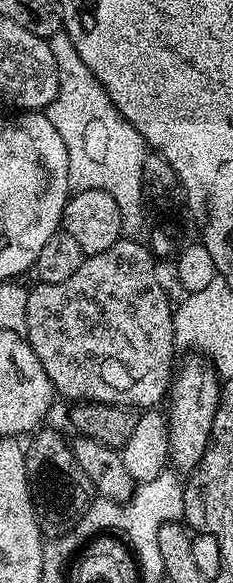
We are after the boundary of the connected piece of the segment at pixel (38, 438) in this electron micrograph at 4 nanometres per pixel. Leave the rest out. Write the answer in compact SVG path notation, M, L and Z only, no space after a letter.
M41 428L28 439L25 451L25 471L29 474L31 493L36 502L37 522L46 535L64 534L85 515L94 497L93 485L87 480L87 472L79 468L72 445L61 434Z

